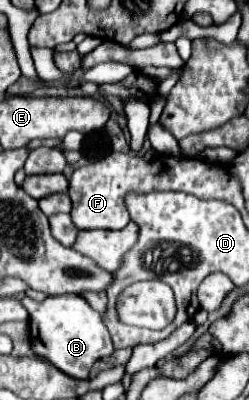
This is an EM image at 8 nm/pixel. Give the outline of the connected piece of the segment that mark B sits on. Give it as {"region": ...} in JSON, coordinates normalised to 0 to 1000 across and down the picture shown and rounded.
{"region":[[[245,735],[245,740],[197,740],[173,755],[141,755],[124,745],[92,745],[84,755],[108,770],[124,800],[133,880],[189,895],[245,930],[293,945],[349,945],[382,900],[438,895],[462,880],[446,835],[430,830],[406,785],[382,780],[333,740]]]}

